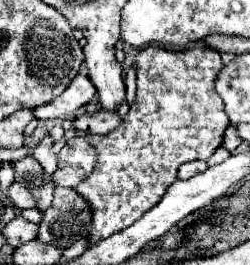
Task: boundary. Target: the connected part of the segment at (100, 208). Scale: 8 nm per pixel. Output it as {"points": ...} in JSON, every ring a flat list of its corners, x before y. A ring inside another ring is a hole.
{"points":[[161,47,141,49,135,57,137,63,137,95,129,105,129,113,121,117,121,125,107,135,93,135,85,131,77,131,77,137,89,141,89,145,97,153,97,161,93,173,79,181,73,189,89,203,91,207,91,229,89,229,89,245,95,245,101,239,111,237,113,233,129,227,145,209,151,209,161,201,167,187,177,179,179,165,195,159,207,161,215,149,223,143,223,133,231,125,225,105,215,91,217,73,225,67,221,55,209,47,193,47,187,51,167,51]]}

